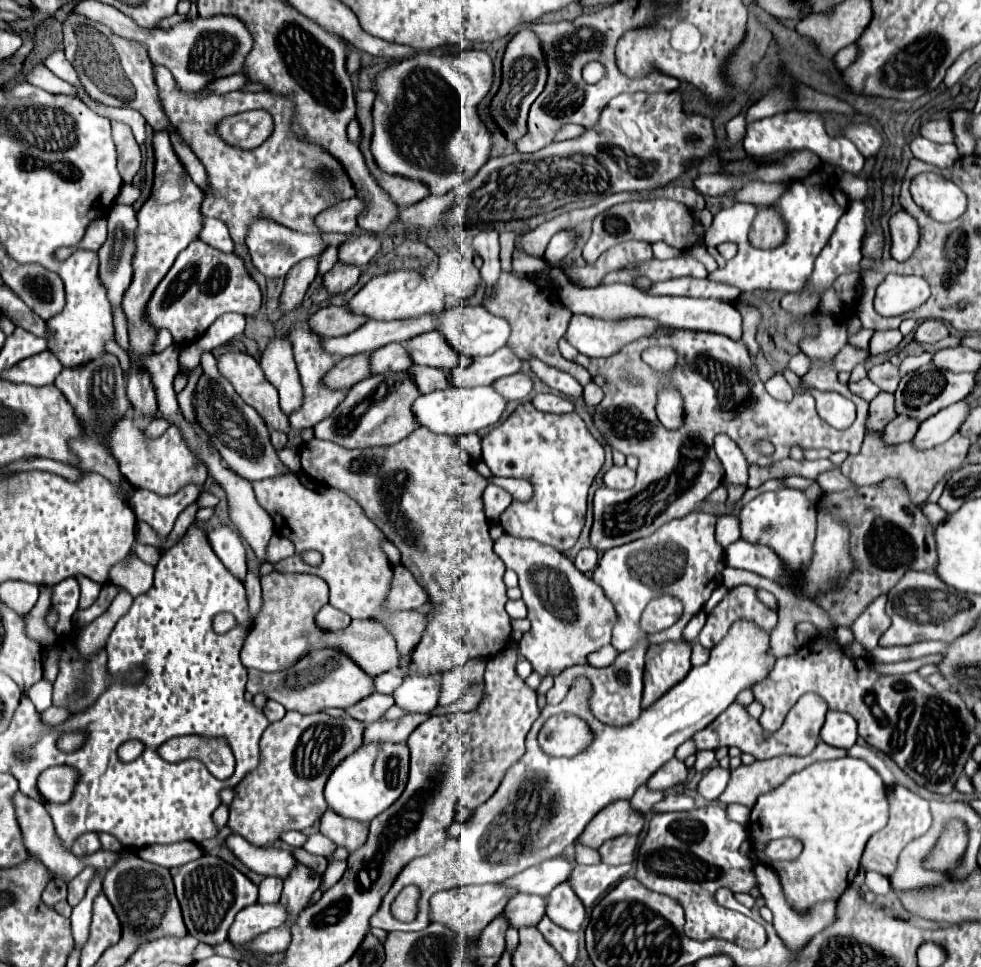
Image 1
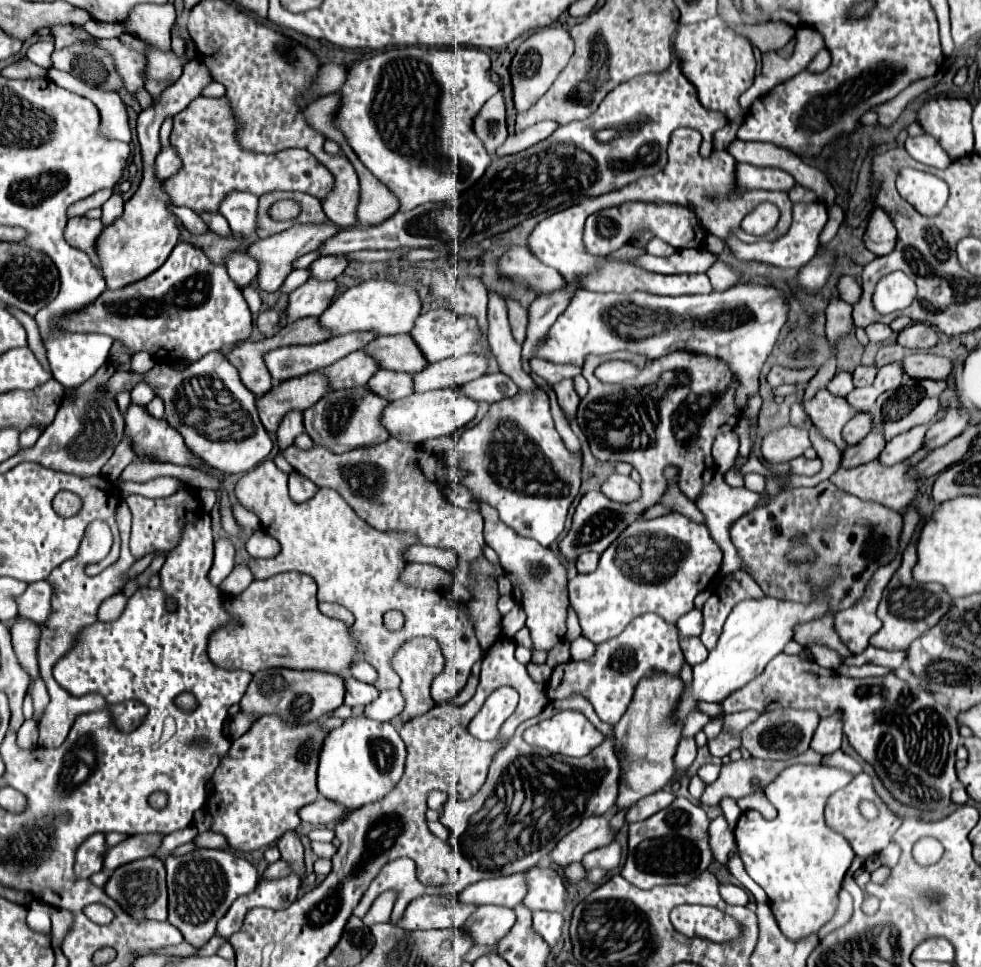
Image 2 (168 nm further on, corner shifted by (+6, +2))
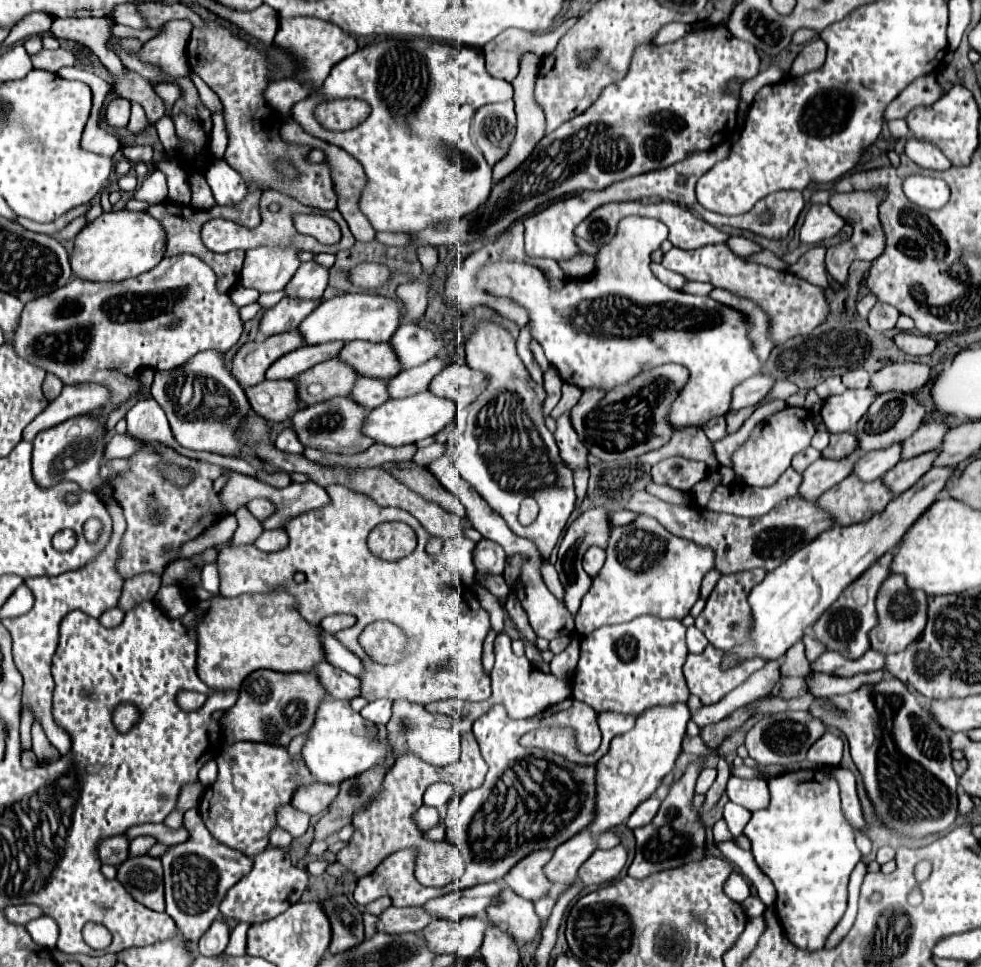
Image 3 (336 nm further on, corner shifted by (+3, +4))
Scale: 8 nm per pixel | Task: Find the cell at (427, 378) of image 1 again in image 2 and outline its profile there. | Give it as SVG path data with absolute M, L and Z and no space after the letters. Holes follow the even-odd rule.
M380 369L378 373L374 373L374 377L370 377L366 387L380 397L386 397L386 401L396 401L412 393L412 375Z

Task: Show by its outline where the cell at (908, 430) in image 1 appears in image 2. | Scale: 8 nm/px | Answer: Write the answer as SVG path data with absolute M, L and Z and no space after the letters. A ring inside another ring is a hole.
M872 431L872 433L868 433L858 445L848 447L846 453L842 453L840 467L852 469L852 467L858 467L858 465L862 465L862 463L874 461L874 459L880 455L880 451L884 449L884 445L886 445L886 441L882 439L882 435Z

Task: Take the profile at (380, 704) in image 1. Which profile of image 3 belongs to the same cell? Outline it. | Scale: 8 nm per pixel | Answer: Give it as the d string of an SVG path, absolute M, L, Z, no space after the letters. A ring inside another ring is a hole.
M323 661L315 667L321 683L325 685L327 693L333 695L335 699L345 699L345 701L351 701L355 697L361 695L361 681L337 667L333 667L331 663Z

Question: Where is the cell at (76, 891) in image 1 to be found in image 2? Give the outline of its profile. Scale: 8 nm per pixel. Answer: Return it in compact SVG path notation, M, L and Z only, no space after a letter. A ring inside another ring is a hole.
M94 833L92 837L88 837L76 853L76 865L74 871L80 879L88 879L90 875L102 871L102 861L106 855L108 847L106 847L106 839L104 833Z

